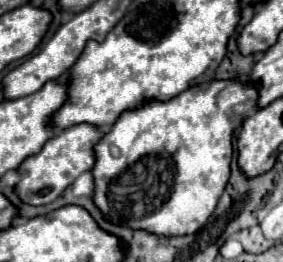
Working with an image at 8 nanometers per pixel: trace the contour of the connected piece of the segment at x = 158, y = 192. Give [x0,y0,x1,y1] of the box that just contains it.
[94,77,260,235]

